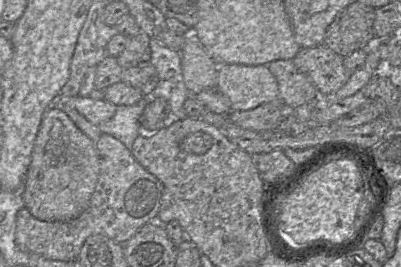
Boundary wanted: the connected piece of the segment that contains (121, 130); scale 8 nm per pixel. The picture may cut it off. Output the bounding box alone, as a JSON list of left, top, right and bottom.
[98,98,148,151]

